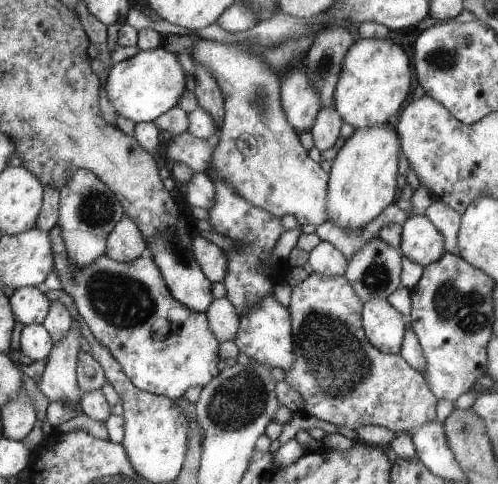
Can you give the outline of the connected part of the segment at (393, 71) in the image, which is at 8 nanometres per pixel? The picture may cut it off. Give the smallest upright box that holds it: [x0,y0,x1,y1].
[334,38,410,129]

